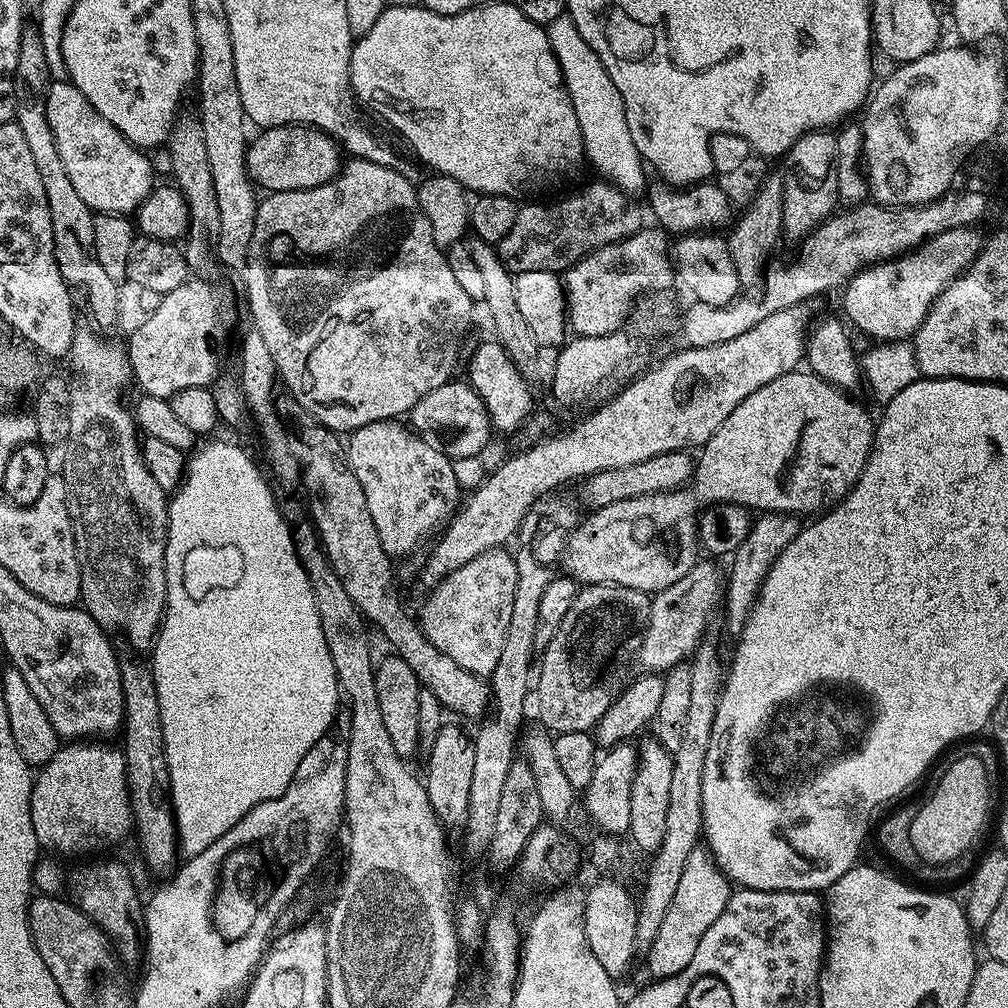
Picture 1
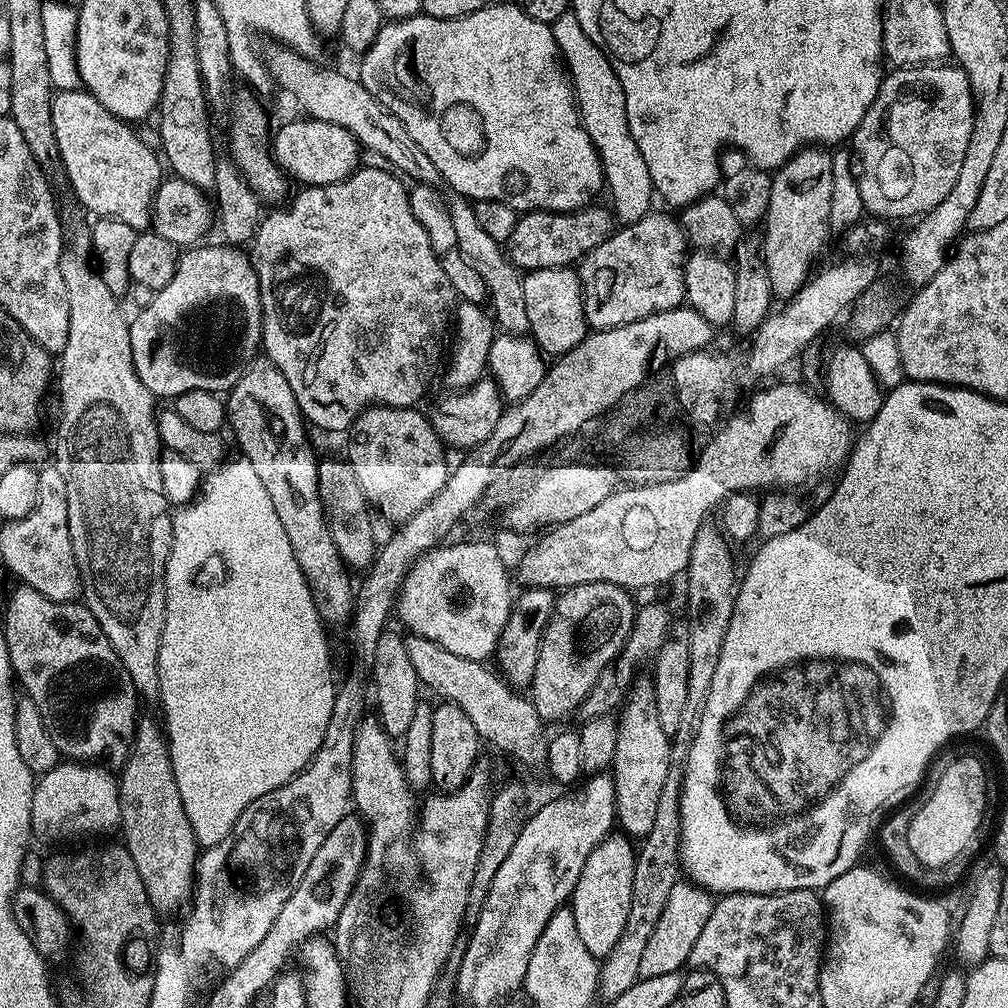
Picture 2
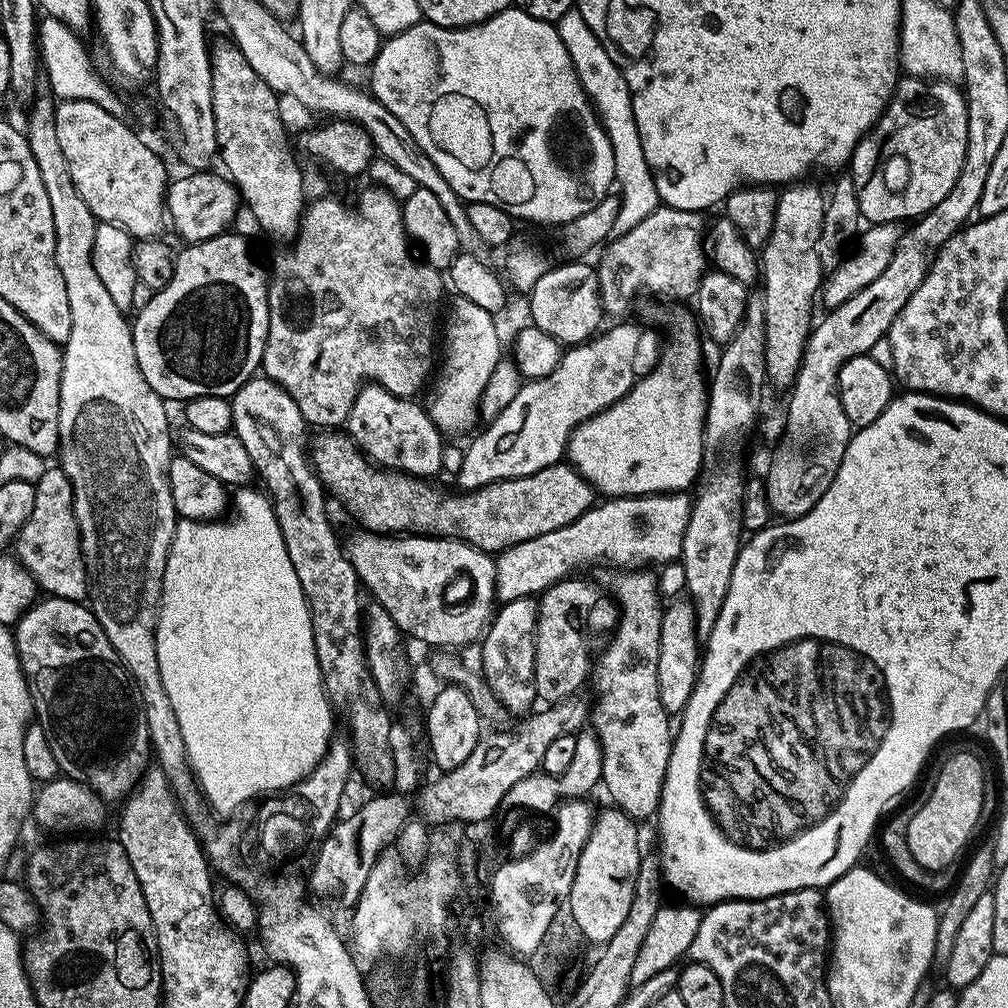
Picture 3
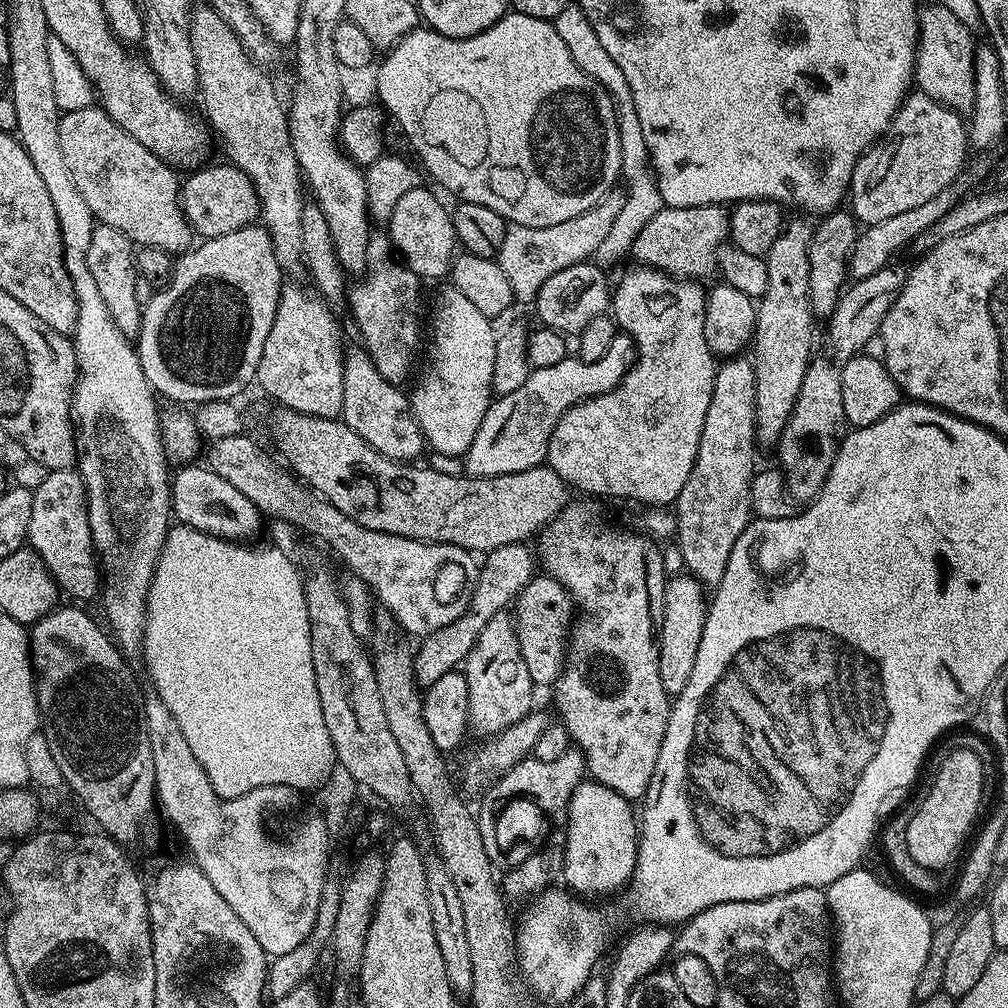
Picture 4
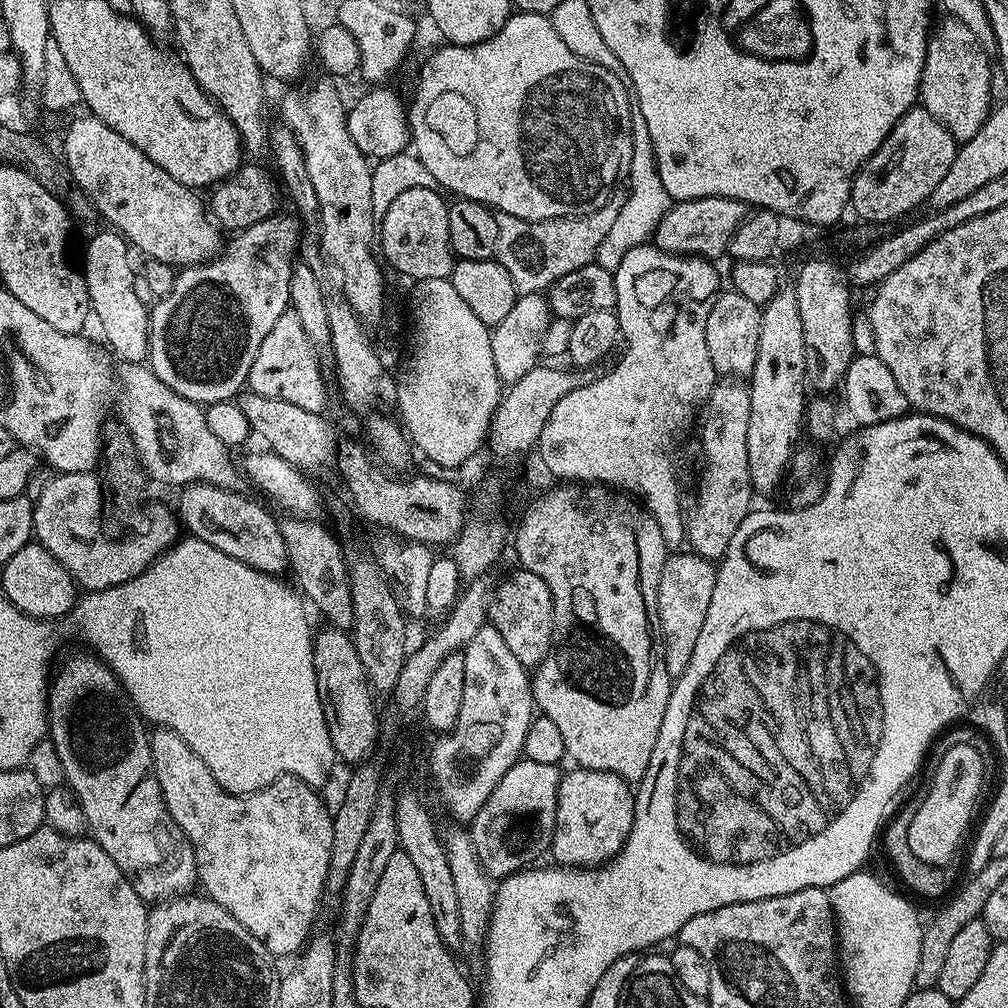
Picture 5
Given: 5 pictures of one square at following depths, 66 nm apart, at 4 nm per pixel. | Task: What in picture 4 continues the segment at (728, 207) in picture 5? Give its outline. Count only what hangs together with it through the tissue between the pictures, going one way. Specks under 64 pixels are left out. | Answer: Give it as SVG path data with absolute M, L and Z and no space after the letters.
M703 204L689 208L669 208L661 206L658 214L642 226L642 230L632 243L631 259L649 268L658 268L673 278L704 278L708 271L713 271L716 251L729 239L729 213L719 204Z

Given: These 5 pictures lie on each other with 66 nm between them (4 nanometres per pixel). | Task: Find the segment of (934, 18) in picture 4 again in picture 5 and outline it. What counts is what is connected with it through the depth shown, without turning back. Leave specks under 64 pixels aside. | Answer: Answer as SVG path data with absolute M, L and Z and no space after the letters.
M944 18L937 28L935 25L934 31L929 35L918 100L931 116L938 118L938 122L942 122L942 126L946 126L946 130L950 130L950 134L958 142L974 138L974 134L978 134L978 130L982 130L982 126L988 121L988 113L994 107L994 100L992 101L992 68L994 72L994 64L993 61L991 64L988 58L990 58L989 53L979 44L973 31L958 20Z

